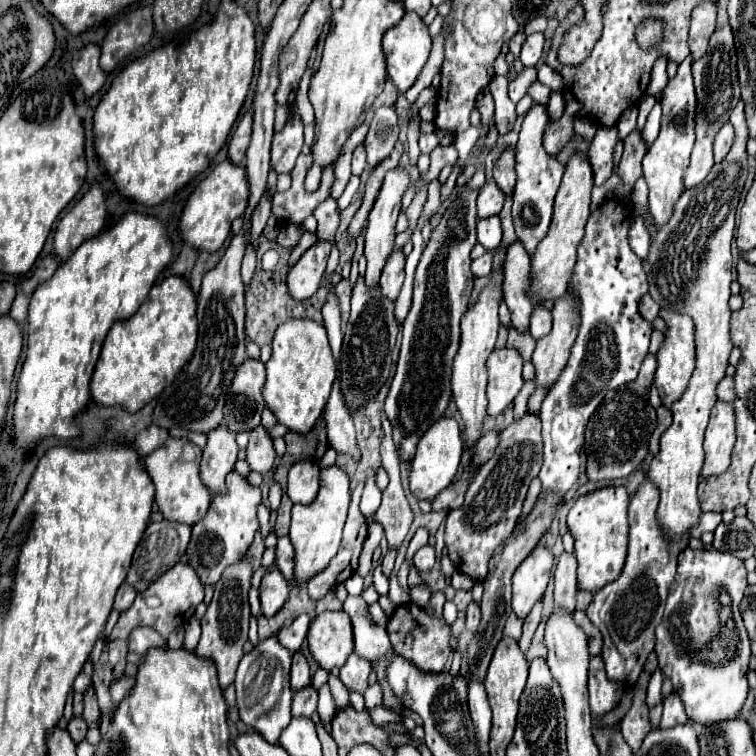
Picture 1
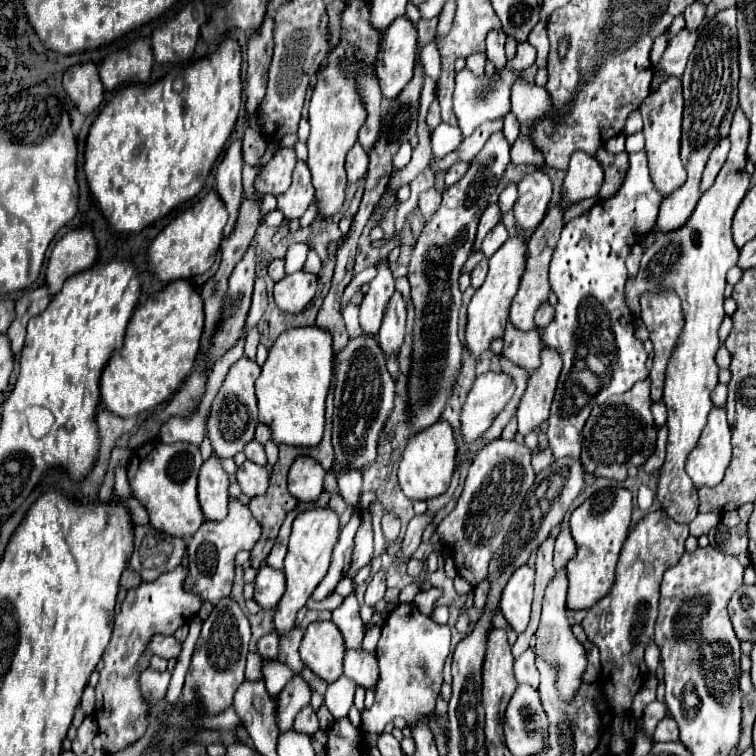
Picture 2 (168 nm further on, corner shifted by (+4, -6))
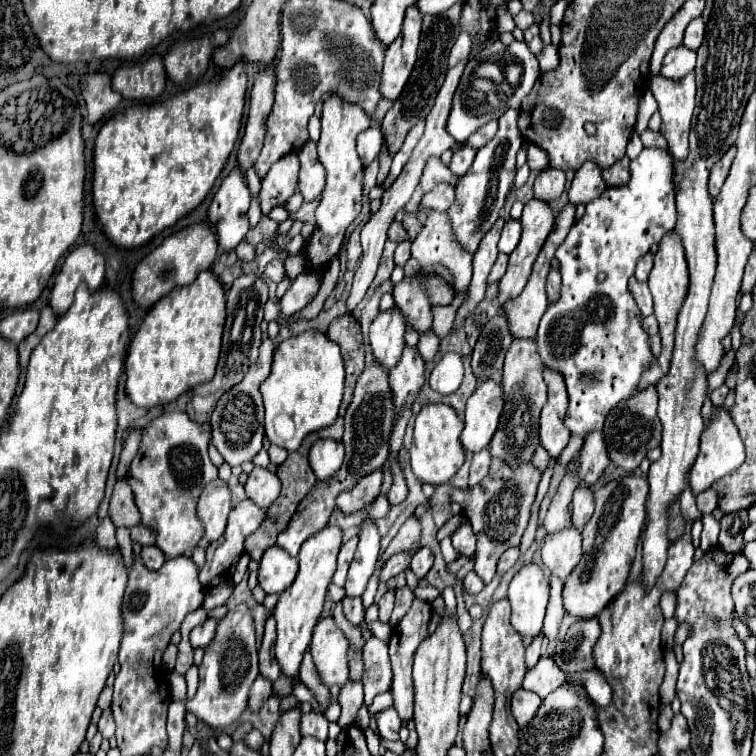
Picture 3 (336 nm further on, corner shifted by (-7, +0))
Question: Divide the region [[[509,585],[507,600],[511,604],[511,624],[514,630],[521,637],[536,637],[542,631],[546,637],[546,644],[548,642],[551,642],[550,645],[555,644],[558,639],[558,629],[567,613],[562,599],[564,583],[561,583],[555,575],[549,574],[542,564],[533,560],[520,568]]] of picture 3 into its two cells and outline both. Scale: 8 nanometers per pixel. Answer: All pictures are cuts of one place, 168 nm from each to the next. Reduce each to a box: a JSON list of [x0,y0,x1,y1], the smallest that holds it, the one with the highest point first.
[[507,560,550,637],[542,575,566,645]]

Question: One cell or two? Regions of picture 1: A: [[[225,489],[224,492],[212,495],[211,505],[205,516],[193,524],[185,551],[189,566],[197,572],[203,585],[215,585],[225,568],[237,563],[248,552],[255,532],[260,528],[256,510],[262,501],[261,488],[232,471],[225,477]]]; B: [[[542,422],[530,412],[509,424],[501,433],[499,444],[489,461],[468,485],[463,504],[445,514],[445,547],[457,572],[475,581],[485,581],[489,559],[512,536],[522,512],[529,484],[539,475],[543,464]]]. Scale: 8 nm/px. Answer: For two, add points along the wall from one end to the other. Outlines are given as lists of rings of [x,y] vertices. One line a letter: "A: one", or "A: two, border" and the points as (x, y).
A: one
B: one

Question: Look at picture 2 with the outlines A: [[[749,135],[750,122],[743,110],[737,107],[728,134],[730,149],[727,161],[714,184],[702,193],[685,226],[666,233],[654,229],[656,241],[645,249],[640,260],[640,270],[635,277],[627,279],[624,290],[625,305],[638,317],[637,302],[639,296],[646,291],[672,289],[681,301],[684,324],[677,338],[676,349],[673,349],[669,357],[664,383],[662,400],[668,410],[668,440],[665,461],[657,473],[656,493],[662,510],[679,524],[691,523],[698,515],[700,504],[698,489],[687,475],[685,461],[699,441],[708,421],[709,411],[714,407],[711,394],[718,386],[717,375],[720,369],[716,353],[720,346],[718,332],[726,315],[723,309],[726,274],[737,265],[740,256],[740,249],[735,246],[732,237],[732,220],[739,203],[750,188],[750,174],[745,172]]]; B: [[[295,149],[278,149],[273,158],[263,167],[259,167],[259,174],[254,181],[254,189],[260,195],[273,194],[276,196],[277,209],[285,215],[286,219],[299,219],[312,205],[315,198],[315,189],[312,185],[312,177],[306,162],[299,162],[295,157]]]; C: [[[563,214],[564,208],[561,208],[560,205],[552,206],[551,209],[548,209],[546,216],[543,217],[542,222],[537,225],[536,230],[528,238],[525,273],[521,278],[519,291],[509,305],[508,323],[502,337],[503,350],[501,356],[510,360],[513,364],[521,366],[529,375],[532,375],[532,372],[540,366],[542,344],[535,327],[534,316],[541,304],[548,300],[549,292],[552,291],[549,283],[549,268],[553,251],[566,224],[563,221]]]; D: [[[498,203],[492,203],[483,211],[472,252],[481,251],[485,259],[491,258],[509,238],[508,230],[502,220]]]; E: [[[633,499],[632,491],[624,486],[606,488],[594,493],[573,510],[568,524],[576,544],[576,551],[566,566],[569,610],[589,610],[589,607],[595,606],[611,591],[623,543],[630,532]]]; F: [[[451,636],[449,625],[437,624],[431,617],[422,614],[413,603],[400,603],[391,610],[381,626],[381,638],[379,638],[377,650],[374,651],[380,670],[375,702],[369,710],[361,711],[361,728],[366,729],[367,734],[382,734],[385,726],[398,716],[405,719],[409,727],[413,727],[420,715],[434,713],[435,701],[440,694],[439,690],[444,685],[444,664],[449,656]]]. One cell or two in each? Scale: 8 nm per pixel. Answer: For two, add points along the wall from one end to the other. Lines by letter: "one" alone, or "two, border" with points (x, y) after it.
A: one
B: two, border (297, 160), (292, 170), (291, 182), (276, 197)
C: two, border (508, 321), (524, 331), (534, 327)
D: two, border (500, 222), (483, 238), (480, 249)
E: one
F: one

